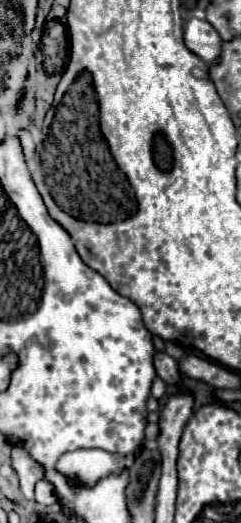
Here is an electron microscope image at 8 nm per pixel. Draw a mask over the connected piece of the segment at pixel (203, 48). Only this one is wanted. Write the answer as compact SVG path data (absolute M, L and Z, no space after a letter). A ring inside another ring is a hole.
M190 19L186 23L184 41L186 47L206 63L216 63L216 59L220 57L220 35L216 35L216 29L204 19Z

